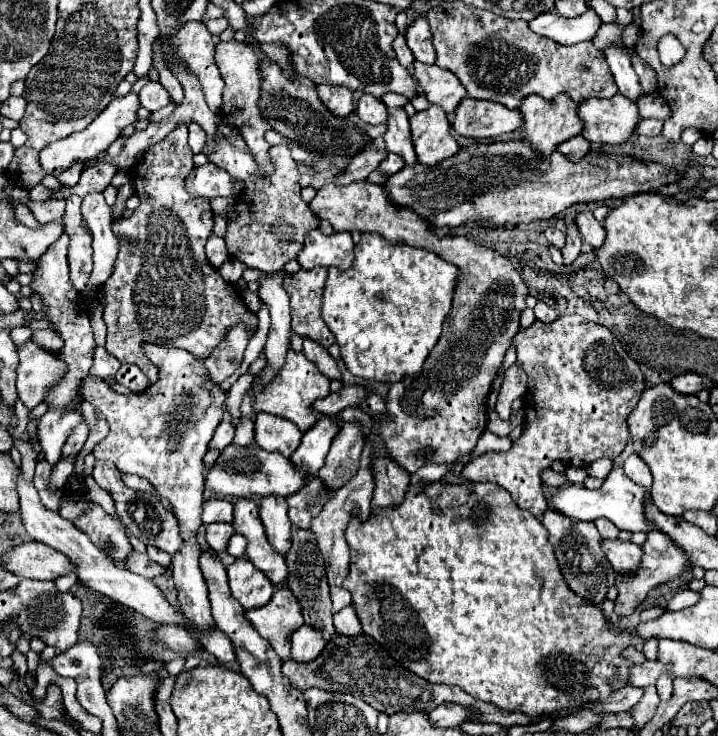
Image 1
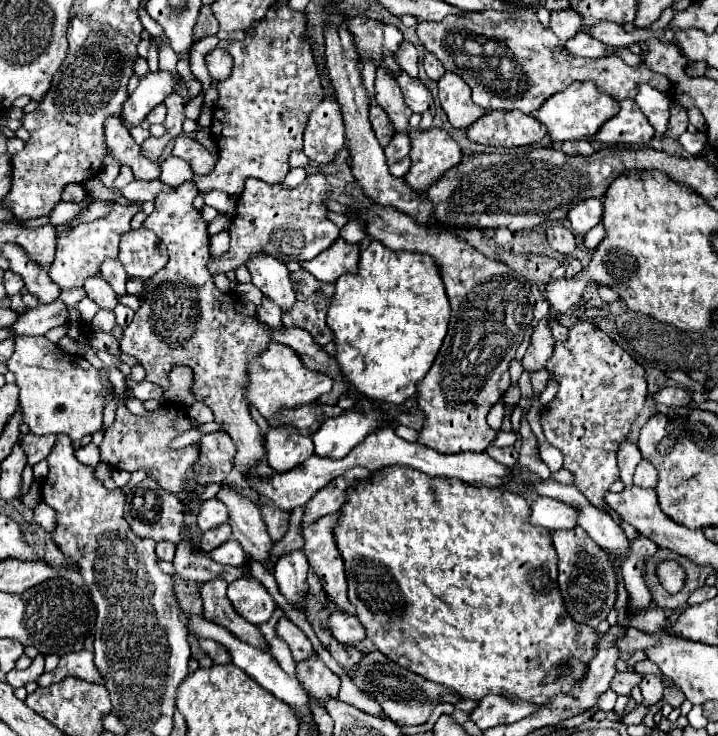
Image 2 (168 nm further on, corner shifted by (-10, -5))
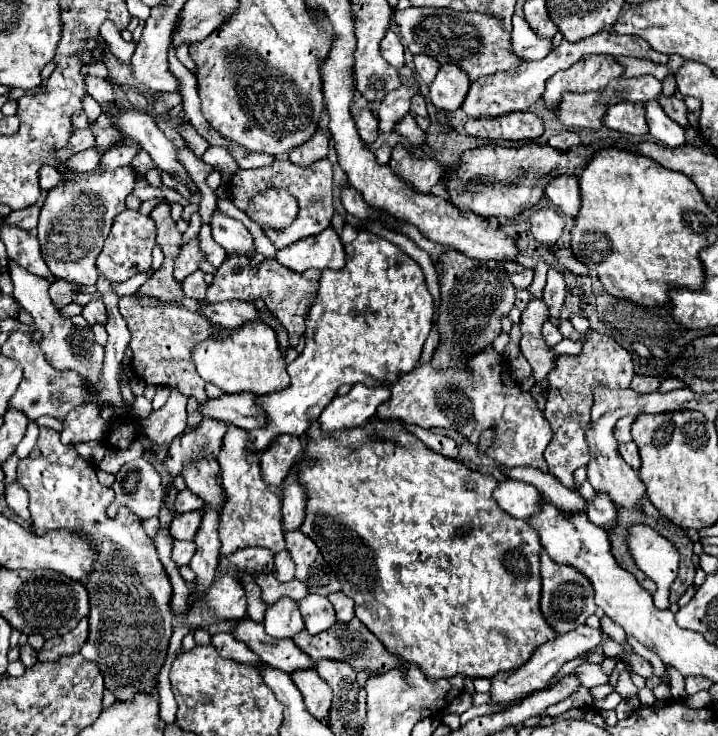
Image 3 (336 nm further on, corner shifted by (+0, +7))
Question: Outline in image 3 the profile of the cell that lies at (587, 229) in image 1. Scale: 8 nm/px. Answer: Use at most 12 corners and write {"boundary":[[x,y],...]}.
{"boundary":[[558,176],[546,198],[574,218],[580,210],[578,178]]}

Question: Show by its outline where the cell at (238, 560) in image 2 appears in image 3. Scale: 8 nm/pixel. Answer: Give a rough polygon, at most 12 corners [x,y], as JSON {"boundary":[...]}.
{"boundary":[[174,542],[172,560],[188,564],[196,552],[194,542]]}

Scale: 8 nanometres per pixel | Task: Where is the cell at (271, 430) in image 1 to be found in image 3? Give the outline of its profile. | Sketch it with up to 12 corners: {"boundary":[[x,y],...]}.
{"boundary":[[280,434],[260,454],[262,478],[280,488],[300,458],[298,436]]}

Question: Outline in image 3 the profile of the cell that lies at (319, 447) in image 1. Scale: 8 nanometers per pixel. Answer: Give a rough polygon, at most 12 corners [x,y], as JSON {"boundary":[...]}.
{"boundary":[[352,386],[318,418],[322,432],[366,424],[390,388]]}

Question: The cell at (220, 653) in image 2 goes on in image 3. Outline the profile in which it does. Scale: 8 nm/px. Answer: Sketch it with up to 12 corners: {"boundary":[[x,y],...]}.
{"boundary":[[228,632],[214,634],[220,656],[256,666],[260,658]]}

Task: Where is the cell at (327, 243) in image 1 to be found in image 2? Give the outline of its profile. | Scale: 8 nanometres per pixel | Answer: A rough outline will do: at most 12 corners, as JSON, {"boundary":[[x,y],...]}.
{"boundary":[[338,238],[300,266],[320,282],[358,272],[358,244]]}

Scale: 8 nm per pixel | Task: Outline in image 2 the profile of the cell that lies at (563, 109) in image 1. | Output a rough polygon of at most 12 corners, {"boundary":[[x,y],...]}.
{"boundary":[[594,80],[536,112],[554,142],[592,138],[618,112]]}

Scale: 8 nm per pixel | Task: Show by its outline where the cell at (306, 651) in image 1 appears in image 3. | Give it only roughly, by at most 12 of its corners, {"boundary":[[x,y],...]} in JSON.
{"boundary":[[312,668],[292,672],[308,712],[324,720],[332,688]]}

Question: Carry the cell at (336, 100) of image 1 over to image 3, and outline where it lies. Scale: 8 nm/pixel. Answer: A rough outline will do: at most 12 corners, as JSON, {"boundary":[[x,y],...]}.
{"boundary":[[322,128],[290,152],[290,160],[308,166],[328,154],[328,134]]}

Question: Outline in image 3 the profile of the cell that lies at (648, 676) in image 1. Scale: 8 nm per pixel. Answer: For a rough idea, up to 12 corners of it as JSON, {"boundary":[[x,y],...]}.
{"boundary":[[600,664],[574,670],[586,688],[608,684],[610,674]]}

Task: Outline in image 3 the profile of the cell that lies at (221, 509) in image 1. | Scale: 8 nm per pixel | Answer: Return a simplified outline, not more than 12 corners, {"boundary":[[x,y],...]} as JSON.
{"boundary":[[182,490],[176,500],[180,514],[200,510],[204,500]]}

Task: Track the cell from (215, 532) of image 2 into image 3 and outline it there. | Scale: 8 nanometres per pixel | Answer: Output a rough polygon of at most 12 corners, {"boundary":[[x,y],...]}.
{"boundary":[[204,510],[182,514],[170,524],[176,540],[194,540]]}

